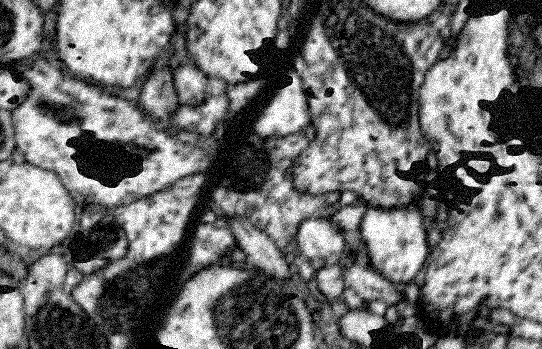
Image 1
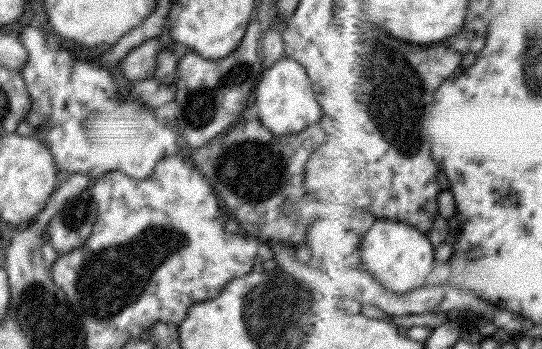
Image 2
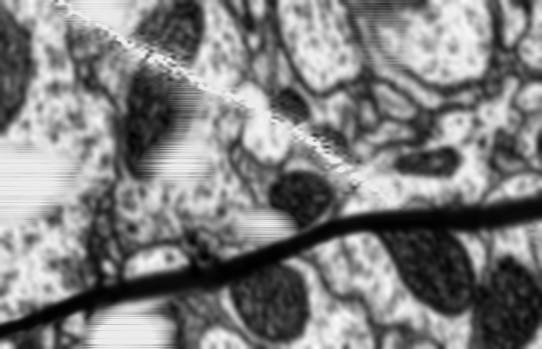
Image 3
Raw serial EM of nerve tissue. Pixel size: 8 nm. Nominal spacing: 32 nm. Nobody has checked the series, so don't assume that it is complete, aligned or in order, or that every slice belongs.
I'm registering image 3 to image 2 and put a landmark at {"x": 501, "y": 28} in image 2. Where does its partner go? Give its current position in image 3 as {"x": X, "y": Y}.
{"x": 54, "y": 33}

